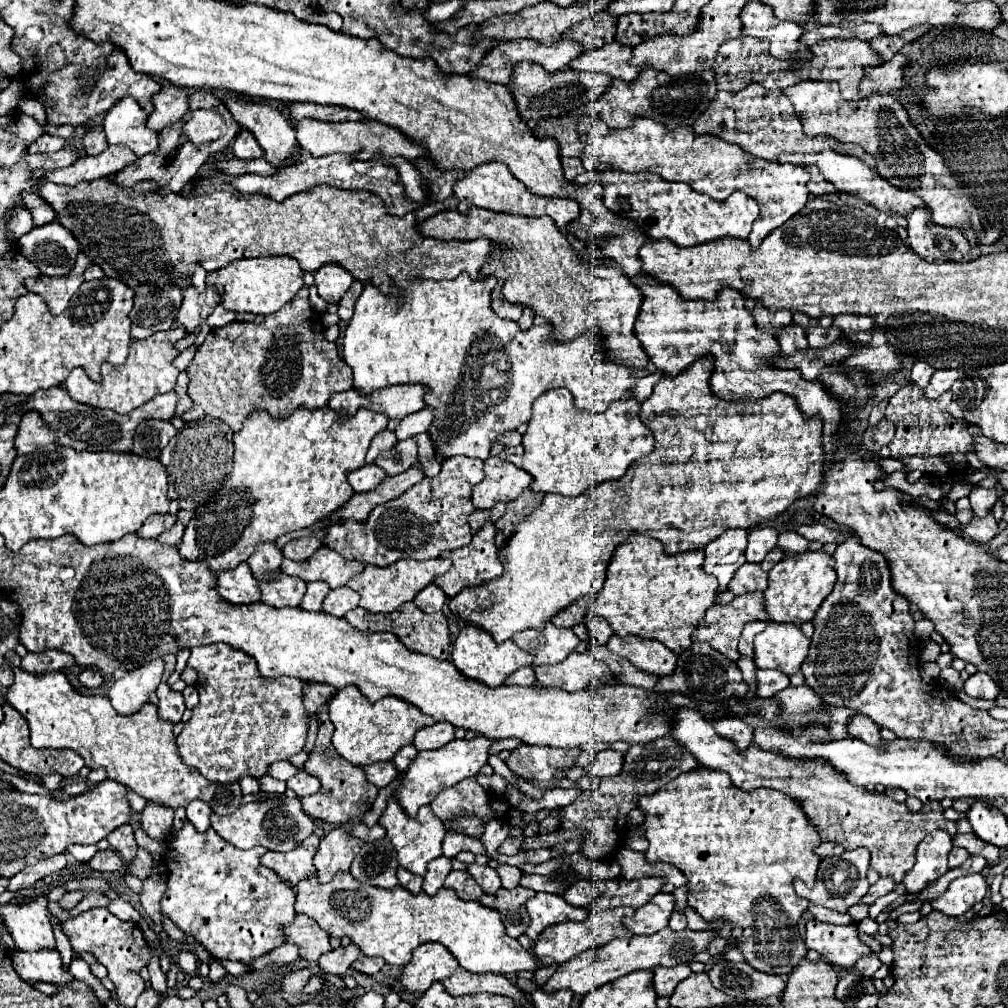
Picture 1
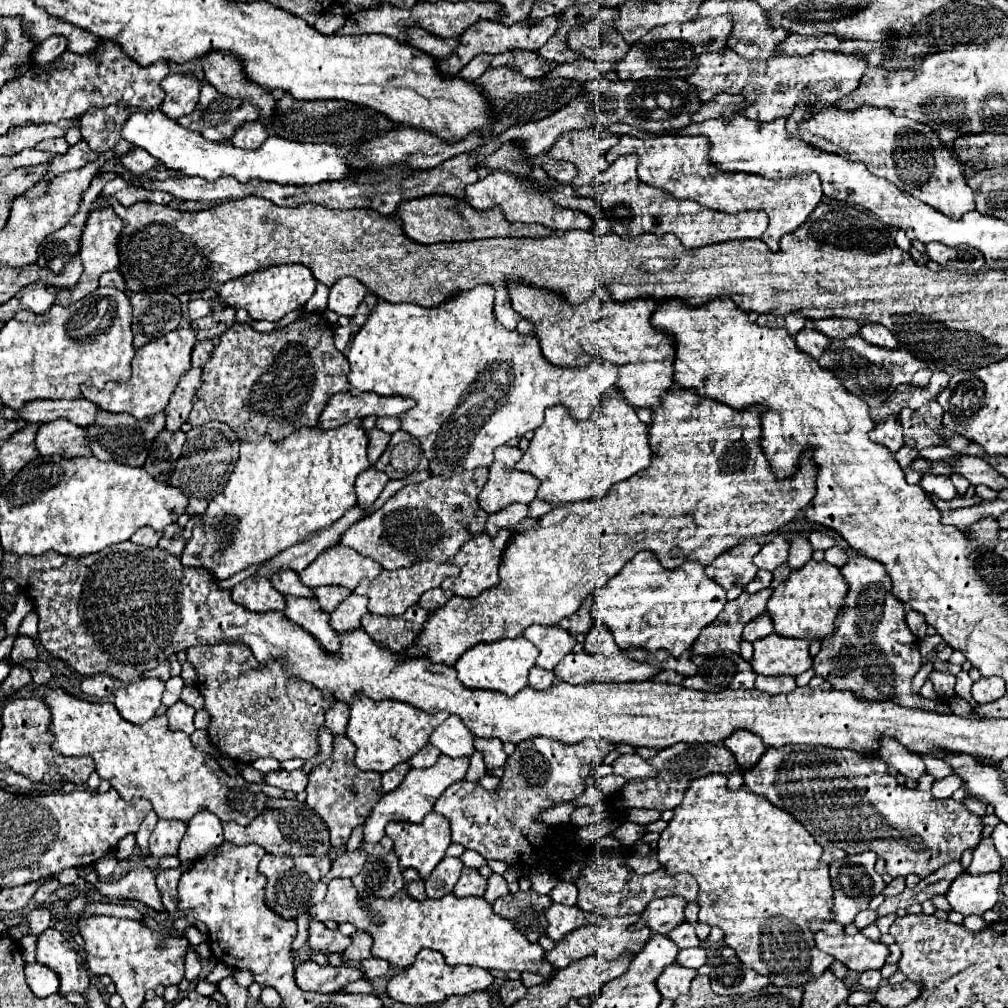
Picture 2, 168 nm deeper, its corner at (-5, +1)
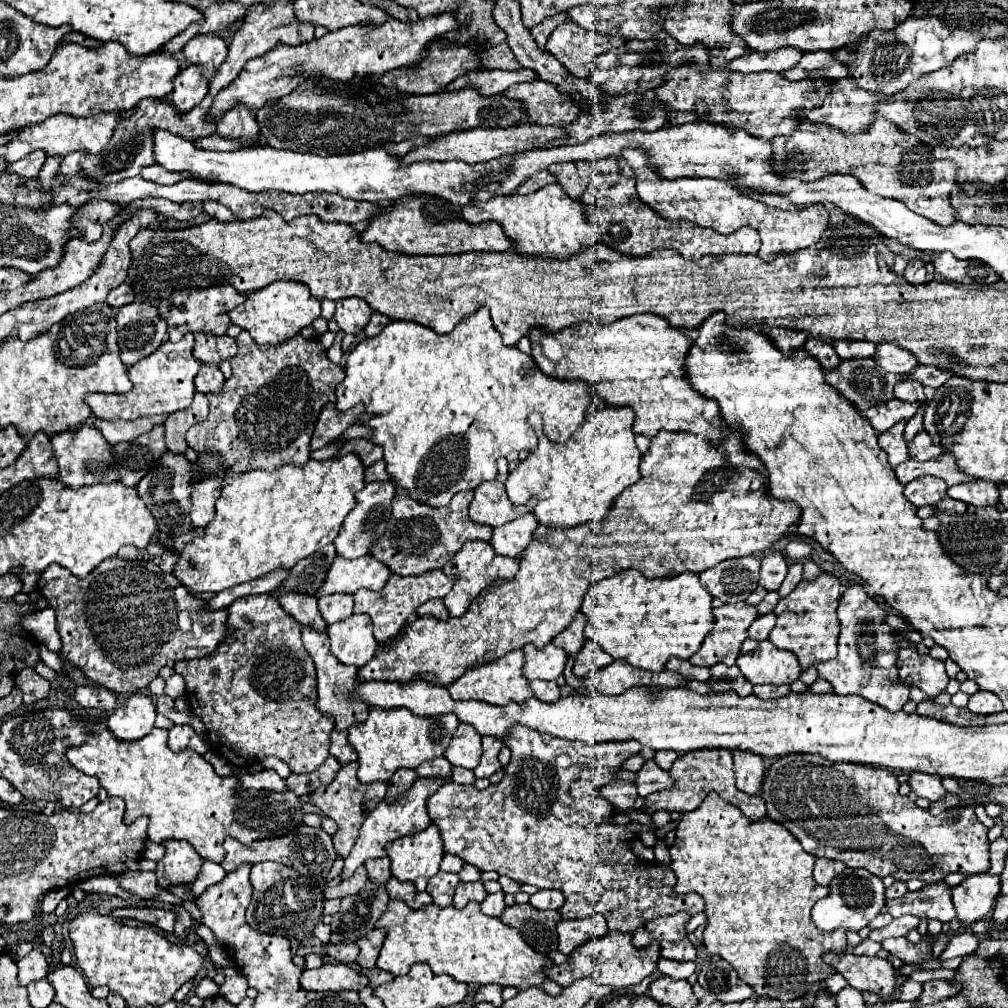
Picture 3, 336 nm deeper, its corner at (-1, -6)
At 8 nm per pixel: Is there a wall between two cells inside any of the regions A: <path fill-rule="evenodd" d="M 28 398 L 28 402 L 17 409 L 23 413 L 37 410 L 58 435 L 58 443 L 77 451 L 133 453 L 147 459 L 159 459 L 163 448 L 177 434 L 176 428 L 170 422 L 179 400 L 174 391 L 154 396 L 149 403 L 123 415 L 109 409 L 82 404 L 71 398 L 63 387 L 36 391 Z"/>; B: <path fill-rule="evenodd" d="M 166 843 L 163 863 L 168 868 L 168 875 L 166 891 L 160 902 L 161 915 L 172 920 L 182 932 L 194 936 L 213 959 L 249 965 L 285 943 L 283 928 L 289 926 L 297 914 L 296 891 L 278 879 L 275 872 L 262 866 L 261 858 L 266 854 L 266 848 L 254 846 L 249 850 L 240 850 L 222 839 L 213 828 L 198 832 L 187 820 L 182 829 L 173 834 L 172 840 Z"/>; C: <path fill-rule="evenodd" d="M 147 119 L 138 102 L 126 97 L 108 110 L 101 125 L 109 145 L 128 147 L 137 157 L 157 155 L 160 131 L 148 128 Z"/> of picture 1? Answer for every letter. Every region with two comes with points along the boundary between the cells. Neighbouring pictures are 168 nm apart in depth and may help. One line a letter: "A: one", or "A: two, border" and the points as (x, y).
A: two, border (169, 421), (157, 418), (144, 420), (132, 436), (132, 452)
B: one
C: one

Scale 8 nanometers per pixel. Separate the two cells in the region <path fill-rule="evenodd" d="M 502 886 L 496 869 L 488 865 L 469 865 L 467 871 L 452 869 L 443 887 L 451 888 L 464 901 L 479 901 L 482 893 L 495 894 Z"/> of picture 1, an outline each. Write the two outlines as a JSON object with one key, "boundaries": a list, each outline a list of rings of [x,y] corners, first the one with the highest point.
{"boundaries":[[[[469,865],[467,872],[471,874],[472,878],[480,884],[483,893],[495,894],[502,886],[500,875],[496,869],[490,868],[488,865]]],[[[454,869],[446,877],[443,887],[451,888],[464,901],[479,901],[483,893],[482,887],[469,872]]]]}

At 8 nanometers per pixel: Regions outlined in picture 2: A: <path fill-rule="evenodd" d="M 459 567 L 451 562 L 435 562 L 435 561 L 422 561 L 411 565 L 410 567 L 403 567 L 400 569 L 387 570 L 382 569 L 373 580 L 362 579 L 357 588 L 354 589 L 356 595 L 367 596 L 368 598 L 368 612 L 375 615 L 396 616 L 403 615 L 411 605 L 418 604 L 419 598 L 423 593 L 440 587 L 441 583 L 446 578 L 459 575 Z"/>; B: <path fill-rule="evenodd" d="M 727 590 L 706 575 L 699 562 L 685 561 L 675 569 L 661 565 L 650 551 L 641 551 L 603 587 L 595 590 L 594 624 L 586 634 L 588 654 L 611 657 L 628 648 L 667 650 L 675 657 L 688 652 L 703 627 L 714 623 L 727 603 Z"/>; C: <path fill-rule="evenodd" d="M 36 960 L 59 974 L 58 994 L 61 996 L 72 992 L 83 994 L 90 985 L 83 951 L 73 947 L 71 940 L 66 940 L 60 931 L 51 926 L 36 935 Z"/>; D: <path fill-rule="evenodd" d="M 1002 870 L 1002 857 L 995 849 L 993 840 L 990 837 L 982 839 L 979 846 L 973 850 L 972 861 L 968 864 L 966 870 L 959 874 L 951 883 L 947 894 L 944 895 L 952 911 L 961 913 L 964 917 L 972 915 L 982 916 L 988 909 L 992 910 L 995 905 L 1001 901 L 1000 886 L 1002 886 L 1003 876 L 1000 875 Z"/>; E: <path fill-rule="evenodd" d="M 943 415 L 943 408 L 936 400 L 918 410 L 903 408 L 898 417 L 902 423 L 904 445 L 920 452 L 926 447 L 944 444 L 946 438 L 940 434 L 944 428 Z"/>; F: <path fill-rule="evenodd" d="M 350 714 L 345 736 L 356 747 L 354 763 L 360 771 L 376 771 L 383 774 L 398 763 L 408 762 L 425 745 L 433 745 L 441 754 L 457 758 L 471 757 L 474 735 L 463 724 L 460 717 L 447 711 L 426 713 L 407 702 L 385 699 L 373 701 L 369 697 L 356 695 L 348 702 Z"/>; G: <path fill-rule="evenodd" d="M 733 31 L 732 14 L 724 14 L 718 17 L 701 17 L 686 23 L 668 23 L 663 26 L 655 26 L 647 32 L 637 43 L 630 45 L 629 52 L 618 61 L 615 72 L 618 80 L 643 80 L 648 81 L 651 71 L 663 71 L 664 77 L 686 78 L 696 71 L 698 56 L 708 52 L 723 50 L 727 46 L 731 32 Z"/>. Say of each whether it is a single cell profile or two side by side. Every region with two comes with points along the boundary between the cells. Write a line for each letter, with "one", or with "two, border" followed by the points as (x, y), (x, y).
A: one
B: two, border (594, 622), (601, 622), (610, 632), (614, 642), (622, 649)
C: one
D: two, border (964, 871), (971, 874), (991, 871), (998, 872)
E: one
F: two, border (450, 716), (430, 733), (429, 743)
G: one

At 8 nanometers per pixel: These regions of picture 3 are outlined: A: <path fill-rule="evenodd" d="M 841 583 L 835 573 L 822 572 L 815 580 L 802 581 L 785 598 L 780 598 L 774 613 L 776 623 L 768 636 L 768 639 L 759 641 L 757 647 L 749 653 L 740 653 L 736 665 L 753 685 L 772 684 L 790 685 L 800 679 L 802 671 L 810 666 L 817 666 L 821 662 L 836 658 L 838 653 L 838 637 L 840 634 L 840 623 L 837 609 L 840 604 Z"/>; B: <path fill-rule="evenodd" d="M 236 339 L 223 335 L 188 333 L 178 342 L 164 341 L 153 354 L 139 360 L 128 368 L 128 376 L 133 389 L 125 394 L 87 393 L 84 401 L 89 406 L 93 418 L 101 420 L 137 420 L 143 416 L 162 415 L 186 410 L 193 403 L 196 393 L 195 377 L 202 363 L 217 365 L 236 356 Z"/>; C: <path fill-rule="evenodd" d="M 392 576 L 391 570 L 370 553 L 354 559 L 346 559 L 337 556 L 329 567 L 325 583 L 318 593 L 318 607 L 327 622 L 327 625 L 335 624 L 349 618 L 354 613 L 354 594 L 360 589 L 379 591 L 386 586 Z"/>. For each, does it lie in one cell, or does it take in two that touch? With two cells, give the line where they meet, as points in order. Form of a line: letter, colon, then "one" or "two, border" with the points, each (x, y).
A: two, border (767, 639), (779, 648), (790, 651), (802, 670)
B: two, border (194, 335), (192, 353), (202, 362)
C: two, border (353, 595), (346, 592), (338, 592), (318, 597)

